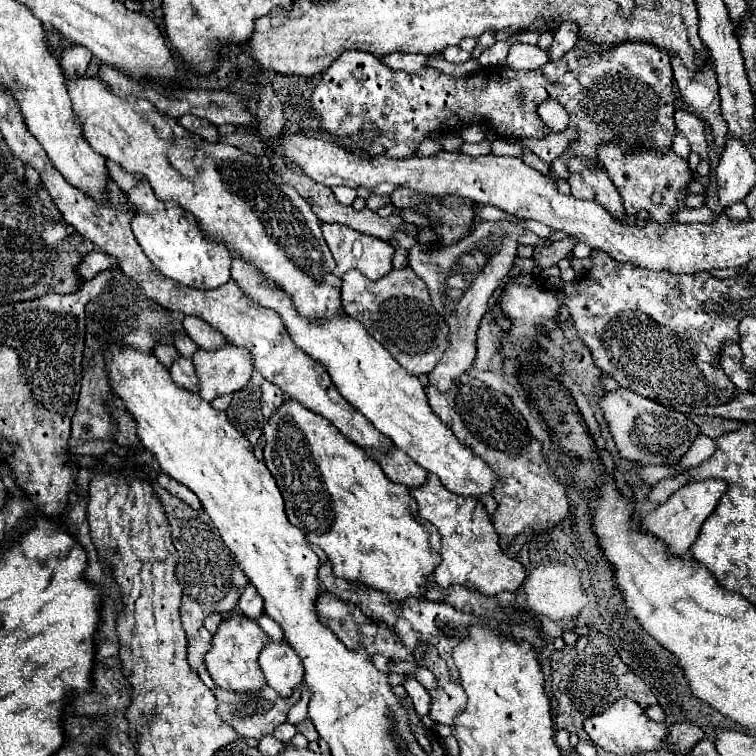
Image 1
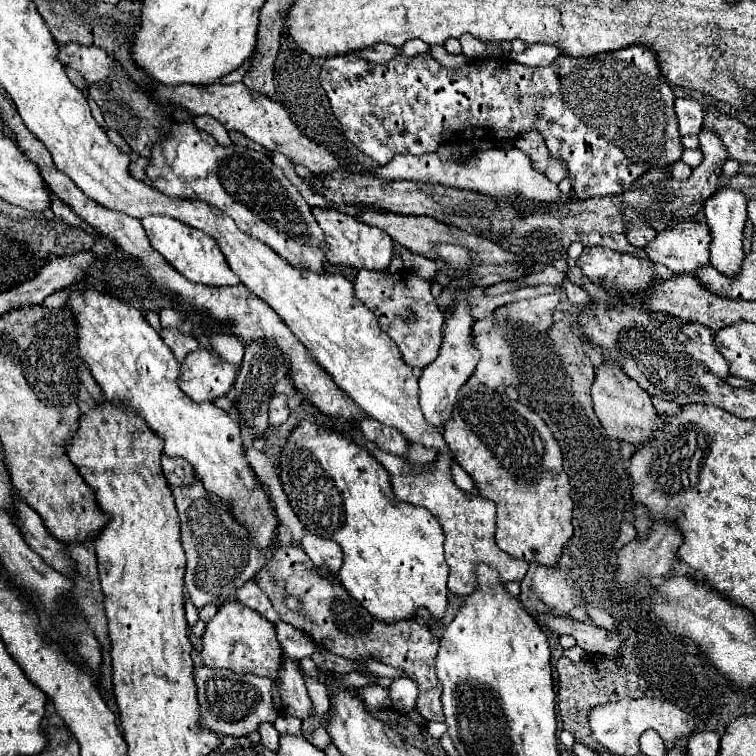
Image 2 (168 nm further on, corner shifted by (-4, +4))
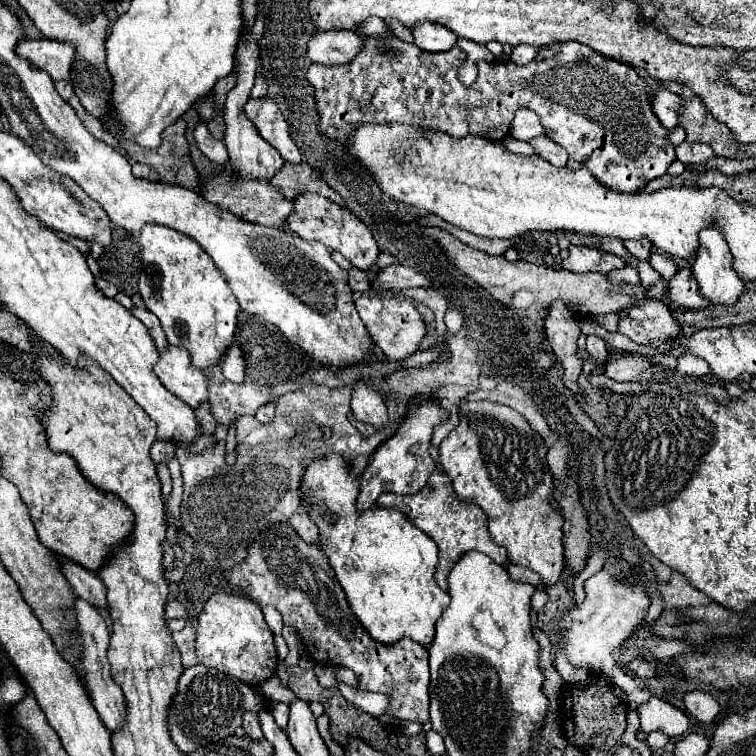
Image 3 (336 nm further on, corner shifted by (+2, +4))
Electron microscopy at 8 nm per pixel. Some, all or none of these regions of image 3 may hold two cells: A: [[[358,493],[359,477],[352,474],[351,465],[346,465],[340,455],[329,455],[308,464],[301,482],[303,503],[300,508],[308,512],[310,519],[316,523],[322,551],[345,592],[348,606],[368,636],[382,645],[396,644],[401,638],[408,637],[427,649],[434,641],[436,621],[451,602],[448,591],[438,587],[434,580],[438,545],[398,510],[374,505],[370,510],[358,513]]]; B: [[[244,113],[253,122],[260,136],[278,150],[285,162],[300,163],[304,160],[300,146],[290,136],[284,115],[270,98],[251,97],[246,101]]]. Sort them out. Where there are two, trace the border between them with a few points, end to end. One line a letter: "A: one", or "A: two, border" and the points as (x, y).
A: one
B: one

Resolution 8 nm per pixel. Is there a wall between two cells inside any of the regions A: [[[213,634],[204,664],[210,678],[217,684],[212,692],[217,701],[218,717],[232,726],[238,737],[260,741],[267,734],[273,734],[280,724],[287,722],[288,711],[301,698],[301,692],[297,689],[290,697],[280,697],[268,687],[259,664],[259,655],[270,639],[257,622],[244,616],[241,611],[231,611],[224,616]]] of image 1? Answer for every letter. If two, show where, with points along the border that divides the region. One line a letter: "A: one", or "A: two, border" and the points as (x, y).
A: two, border (267, 685), (248, 691), (229, 690), (217, 686)

